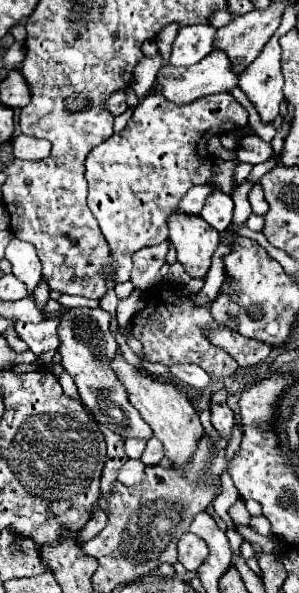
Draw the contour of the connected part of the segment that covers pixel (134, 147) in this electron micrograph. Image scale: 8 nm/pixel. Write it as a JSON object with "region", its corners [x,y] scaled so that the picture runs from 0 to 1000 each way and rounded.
{"region":[[[495,159],[455,179],[401,229],[375,226],[355,239],[328,243],[294,260],[288,290],[281,290],[294,307],[294,351],[328,371],[334,388],[368,415],[368,428],[381,432],[388,476],[411,477],[431,472],[448,425],[488,415],[535,411],[542,405],[562,401],[555,371],[582,358],[595,337],[629,324],[629,317],[662,310],[709,310],[702,283],[716,277],[689,273],[702,270],[702,256],[689,250],[696,236],[709,229],[823,212],[829,212],[829,185],[769,159],[716,159],[702,165],[669,165],[629,179],[589,179],[535,159]]]}

